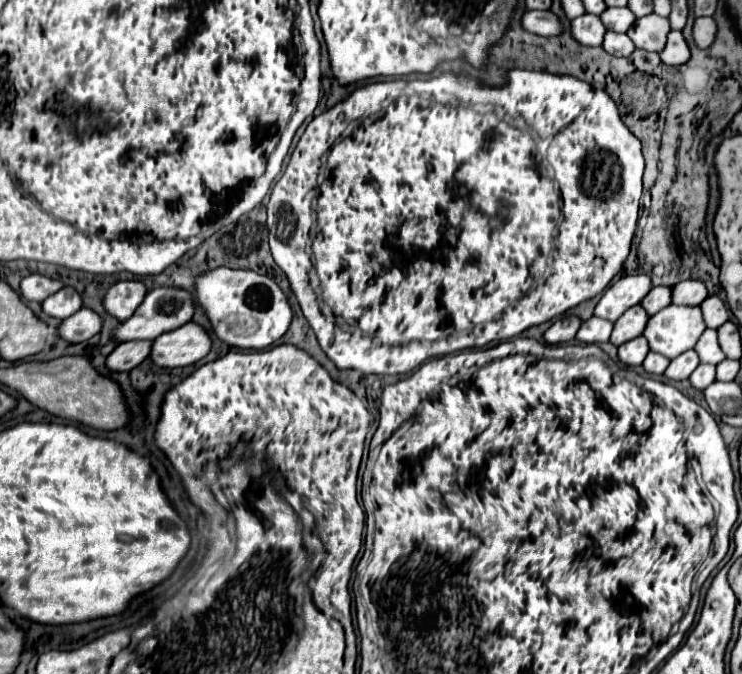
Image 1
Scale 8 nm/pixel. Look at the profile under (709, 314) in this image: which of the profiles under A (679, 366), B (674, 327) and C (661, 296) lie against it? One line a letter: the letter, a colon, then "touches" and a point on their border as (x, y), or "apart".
A: apart
B: touches (701, 316)
C: apart

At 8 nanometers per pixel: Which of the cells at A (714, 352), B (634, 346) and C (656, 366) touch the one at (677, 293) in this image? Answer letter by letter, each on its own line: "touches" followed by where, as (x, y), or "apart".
A: apart
B: apart
C: apart

